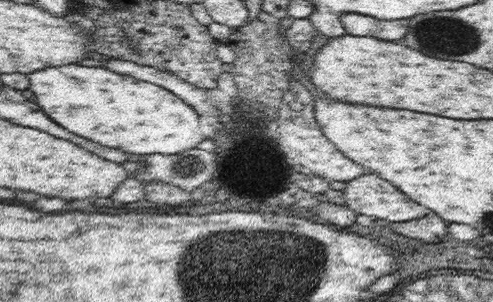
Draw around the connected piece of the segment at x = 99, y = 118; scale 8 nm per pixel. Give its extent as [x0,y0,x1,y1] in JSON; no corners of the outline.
[28,63,206,155]

